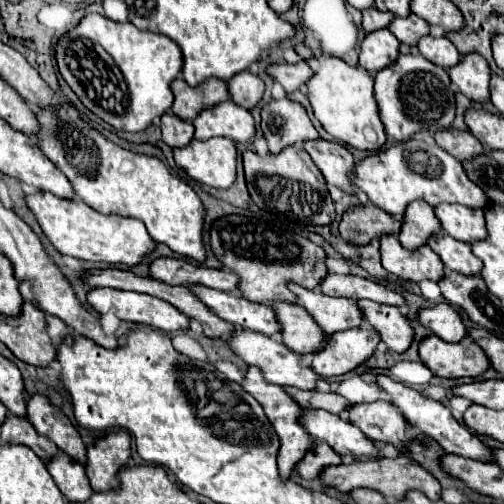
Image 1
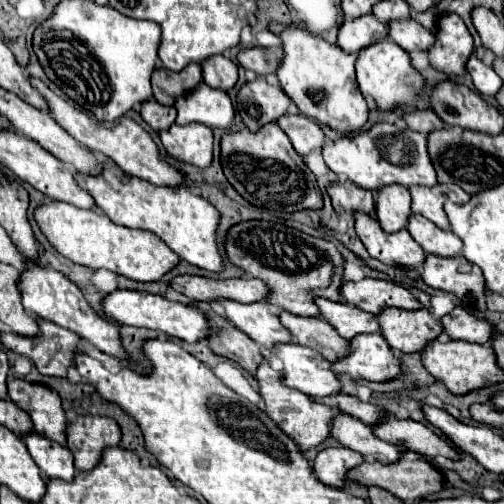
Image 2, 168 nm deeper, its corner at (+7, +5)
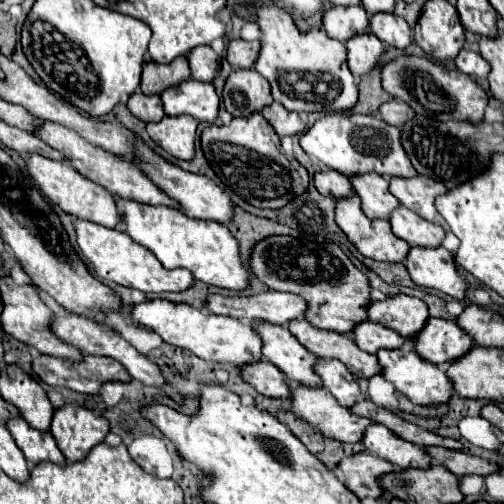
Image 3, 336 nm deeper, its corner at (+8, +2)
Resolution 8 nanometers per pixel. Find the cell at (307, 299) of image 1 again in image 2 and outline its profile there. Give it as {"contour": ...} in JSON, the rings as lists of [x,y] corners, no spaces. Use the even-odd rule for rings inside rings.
{"contour":[[[325,298],[315,300],[321,308],[321,316],[345,338],[351,340],[359,334],[375,334],[379,332],[379,322],[375,316],[369,316],[367,312],[361,312],[359,308],[353,308],[351,304],[331,302]]]}

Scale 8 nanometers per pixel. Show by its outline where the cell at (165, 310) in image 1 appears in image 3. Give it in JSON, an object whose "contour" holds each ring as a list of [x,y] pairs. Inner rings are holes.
{"contour":[[[148,299],[136,303],[130,309],[130,317],[134,323],[158,333],[166,343],[188,349],[204,361],[244,365],[262,357],[260,337],[256,337],[256,333],[252,331],[252,321],[246,319],[240,321],[232,317],[220,317],[214,313],[202,313],[200,309],[194,309],[186,303],[172,303],[166,299]]]}

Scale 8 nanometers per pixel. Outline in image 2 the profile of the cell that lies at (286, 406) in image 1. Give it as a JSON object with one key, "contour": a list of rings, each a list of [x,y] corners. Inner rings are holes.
{"contour":[[[263,362],[257,368],[257,382],[261,388],[261,396],[265,400],[265,406],[267,406],[267,414],[275,420],[275,424],[283,432],[287,432],[293,440],[297,440],[297,444],[303,450],[313,448],[331,436],[331,424],[341,414],[341,412],[337,412],[337,408],[323,406],[323,404],[315,402],[311,396],[305,396],[303,392],[297,392],[295,388],[285,386],[281,380],[281,372],[275,372],[267,362]]]}

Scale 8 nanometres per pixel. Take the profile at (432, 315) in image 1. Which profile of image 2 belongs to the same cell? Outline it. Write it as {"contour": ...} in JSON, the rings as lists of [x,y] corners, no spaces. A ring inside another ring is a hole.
{"contour":[[[455,306],[453,312],[443,316],[441,324],[451,338],[477,344],[489,344],[497,332],[497,328],[491,322],[475,318],[461,306]]]}

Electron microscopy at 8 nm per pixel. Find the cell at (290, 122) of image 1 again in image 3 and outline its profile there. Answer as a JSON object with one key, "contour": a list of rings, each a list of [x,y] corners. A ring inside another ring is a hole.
{"contour":[[[236,69],[224,85],[224,105],[232,117],[248,117],[272,105],[268,81],[254,69]]]}

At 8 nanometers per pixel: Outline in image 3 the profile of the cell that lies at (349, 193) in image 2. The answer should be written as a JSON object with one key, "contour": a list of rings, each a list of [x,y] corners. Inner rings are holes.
{"contour":[[[320,171],[314,175],[314,185],[324,197],[334,197],[334,199],[344,199],[354,195],[352,183],[346,175],[340,175],[338,171]]]}

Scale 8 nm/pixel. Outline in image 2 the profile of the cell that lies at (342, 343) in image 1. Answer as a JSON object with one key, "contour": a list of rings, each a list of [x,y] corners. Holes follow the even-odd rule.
{"contour":[[[363,334],[351,340],[353,352],[333,364],[337,374],[351,374],[353,378],[365,378],[371,382],[395,380],[403,372],[401,356],[389,348],[381,334]]]}

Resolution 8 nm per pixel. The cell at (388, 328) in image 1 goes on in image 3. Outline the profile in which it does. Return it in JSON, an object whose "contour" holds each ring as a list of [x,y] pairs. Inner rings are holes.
{"contour":[[[430,317],[424,327],[406,343],[426,361],[430,363],[450,363],[464,355],[474,343],[462,333],[462,329],[450,319]]]}

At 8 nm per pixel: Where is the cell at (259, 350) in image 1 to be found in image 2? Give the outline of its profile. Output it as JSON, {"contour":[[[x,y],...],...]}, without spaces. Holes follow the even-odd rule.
{"contour":[[[279,344],[271,350],[281,362],[285,384],[309,396],[341,394],[341,378],[331,370],[331,362],[319,352],[299,344]]]}

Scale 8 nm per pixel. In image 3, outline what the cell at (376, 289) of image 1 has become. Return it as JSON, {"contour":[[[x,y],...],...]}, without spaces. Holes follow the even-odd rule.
{"contour":[[[388,295],[382,301],[370,301],[366,307],[368,319],[398,331],[402,337],[412,337],[428,319],[428,307],[418,297]]]}

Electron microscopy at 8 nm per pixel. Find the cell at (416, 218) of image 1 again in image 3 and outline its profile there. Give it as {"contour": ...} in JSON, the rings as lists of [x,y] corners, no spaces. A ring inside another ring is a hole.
{"contour":[[[376,173],[360,175],[352,179],[352,187],[362,201],[362,211],[370,219],[390,221],[392,211],[400,207],[400,201],[396,201],[390,193],[390,181],[386,177],[380,177]]]}

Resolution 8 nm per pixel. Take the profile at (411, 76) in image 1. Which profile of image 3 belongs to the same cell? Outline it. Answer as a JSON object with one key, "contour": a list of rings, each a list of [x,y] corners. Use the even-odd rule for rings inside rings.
{"contour":[[[370,31],[356,35],[346,43],[348,47],[348,67],[354,77],[368,77],[378,65],[386,51],[384,43]]]}

